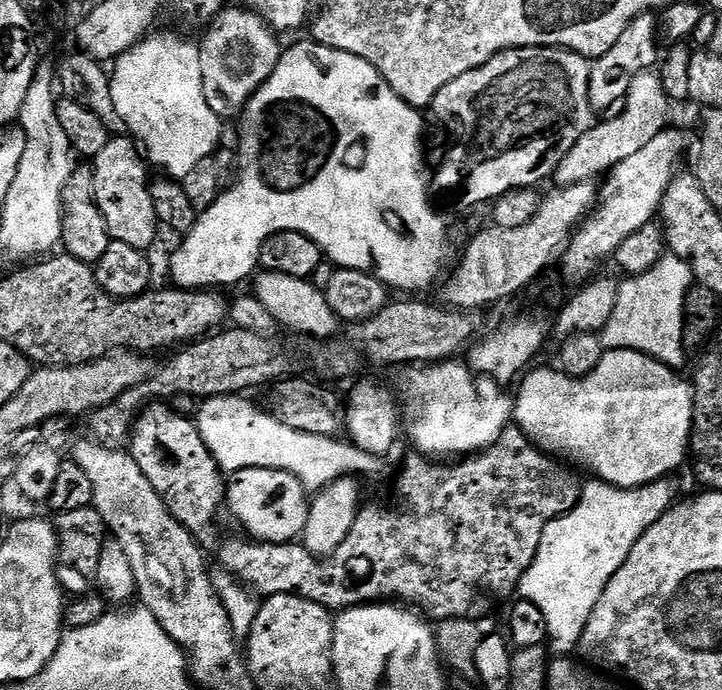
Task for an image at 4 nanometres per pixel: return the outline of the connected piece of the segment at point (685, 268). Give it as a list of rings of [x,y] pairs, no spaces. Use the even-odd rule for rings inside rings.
[[[665,254],[653,268],[641,276],[628,276],[620,284],[618,302],[610,322],[602,329],[602,343],[605,349],[633,348],[652,356],[660,364],[667,364],[680,370],[684,364],[684,299],[694,287],[690,266],[676,256]]]

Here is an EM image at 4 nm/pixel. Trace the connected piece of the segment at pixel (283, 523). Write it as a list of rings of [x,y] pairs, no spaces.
[[[241,467],[231,473],[226,484],[226,508],[236,515],[236,520],[253,540],[265,544],[286,544],[303,533],[308,517],[309,493],[288,472],[273,468]]]

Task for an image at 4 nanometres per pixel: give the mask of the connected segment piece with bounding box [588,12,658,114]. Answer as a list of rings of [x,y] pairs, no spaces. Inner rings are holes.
[[[644,12],[626,30],[622,30],[622,38],[606,50],[606,54],[595,57],[591,61],[589,72],[589,102],[588,107],[594,113],[607,113],[616,107],[624,99],[624,95],[630,90],[630,82],[638,78],[638,74],[655,69],[658,64],[658,52],[656,56],[656,44],[658,45],[658,20],[652,12]]]

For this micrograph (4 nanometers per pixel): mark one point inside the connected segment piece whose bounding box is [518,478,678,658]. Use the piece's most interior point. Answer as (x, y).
(579, 553)

